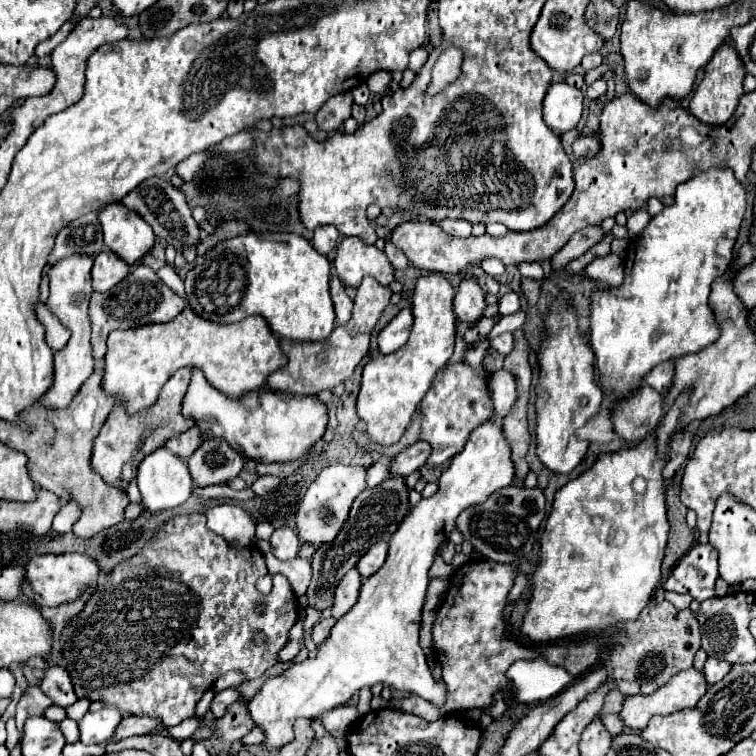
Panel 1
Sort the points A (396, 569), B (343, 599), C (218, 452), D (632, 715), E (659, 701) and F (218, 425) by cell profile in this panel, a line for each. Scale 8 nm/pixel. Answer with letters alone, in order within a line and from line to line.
A
B
C
D E
F

